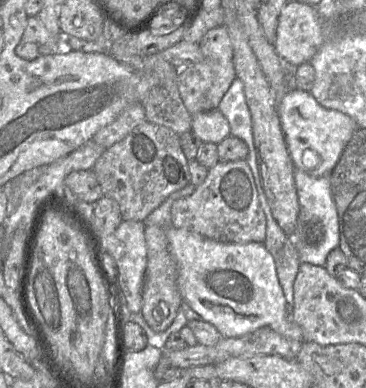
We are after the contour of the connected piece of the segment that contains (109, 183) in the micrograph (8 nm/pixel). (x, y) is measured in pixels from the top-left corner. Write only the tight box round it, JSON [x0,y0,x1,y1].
[92,121,191,222]

